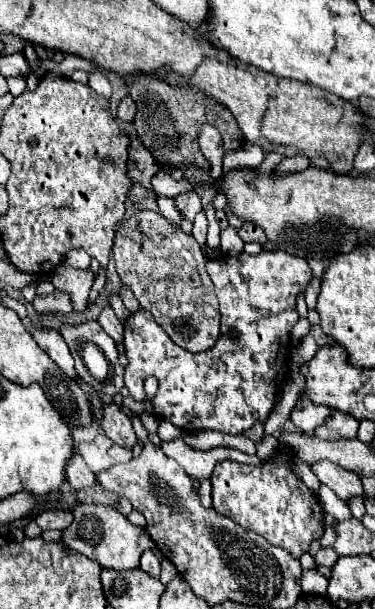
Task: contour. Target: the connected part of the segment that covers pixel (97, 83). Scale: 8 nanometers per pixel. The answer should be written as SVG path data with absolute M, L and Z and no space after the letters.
M101 70L89 74L89 86L91 86L97 94L103 94L103 98L107 98L107 100L111 98L111 84L109 84L109 80L105 78L105 74L103 74Z

